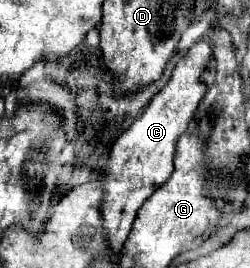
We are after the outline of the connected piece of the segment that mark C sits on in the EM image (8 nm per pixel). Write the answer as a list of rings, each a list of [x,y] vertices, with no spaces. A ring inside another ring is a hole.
[[[201,38],[199,42],[195,42],[187,50],[187,54],[181,56],[177,66],[173,68],[171,78],[153,96],[143,116],[137,118],[113,142],[111,160],[105,166],[107,188],[105,188],[105,198],[103,198],[103,218],[105,218],[103,224],[105,224],[107,236],[111,238],[113,252],[119,252],[119,248],[123,248],[127,234],[131,232],[133,220],[137,216],[137,210],[143,206],[143,202],[155,192],[155,188],[165,184],[165,180],[171,176],[179,136],[187,132],[189,124],[195,120],[199,102],[207,94],[207,84],[201,80],[201,76],[209,68],[211,56],[213,56],[211,40]]]

